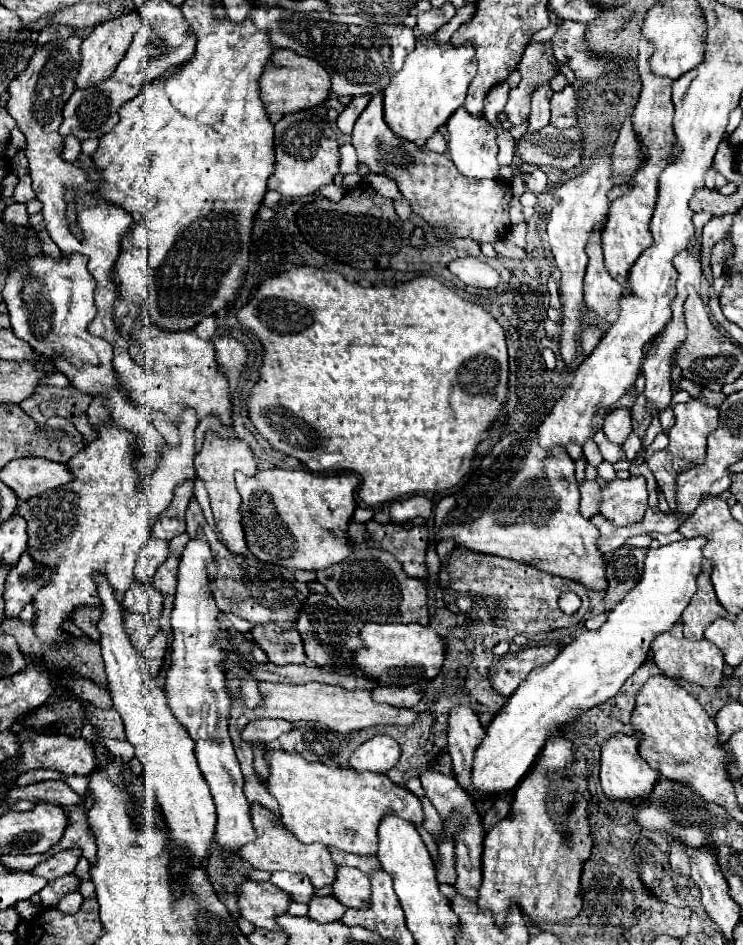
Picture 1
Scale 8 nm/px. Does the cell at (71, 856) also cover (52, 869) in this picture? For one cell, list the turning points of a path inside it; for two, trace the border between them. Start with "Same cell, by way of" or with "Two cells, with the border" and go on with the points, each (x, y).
Same cell, by way of (65, 867)

